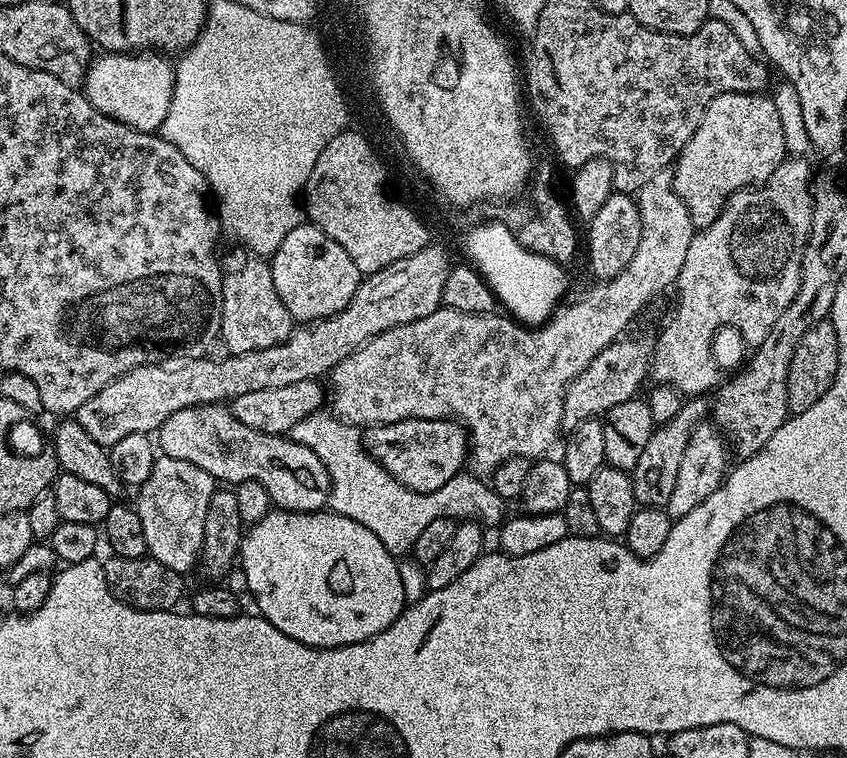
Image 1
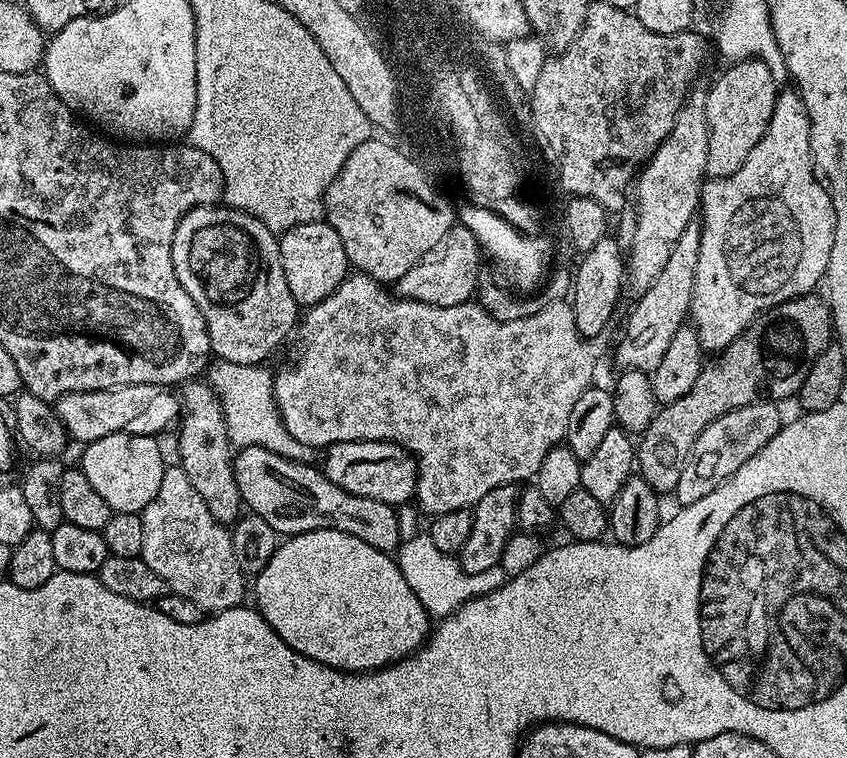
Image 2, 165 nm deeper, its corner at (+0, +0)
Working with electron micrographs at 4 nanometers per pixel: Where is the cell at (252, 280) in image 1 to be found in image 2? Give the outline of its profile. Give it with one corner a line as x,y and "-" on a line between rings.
220,202
191,208
174,230
172,261
178,282
182,282
186,294
194,298
194,306
198,306
206,322
215,359
239,364
264,364
267,356
291,332
293,335
298,324
298,305
294,294
290,294
290,286
286,286
280,242
277,233
258,222
258,218

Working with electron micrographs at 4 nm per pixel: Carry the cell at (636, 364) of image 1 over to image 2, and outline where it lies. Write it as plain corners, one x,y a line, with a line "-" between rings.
692,223
682,230
682,235
674,246
662,274
649,288
639,293
636,305
628,316
628,325
624,328
624,337
616,348
616,360
621,369
633,368
639,372
651,374
654,366
662,362
666,350
670,347
670,338
685,327
689,319
690,298
694,294
694,270
698,270
698,246
700,245
700,224

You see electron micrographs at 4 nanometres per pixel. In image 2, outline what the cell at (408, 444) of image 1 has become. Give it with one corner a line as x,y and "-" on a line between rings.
351,440
329,444
323,453
322,471
334,486
362,498
378,498
393,506
404,506
416,494
416,457
403,444
389,440

